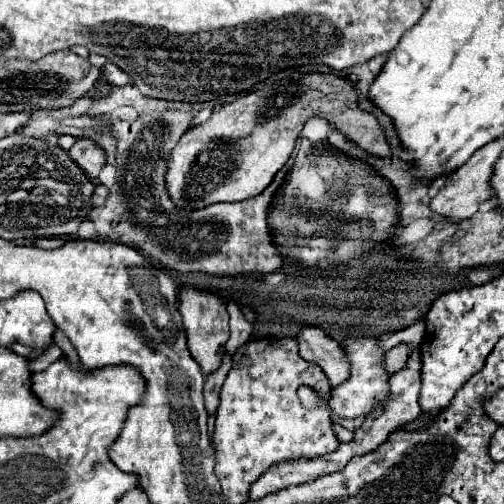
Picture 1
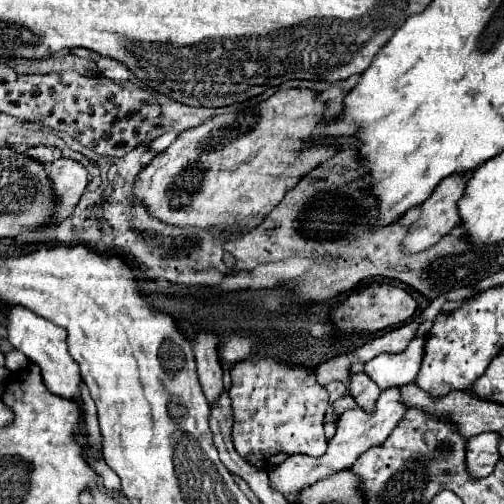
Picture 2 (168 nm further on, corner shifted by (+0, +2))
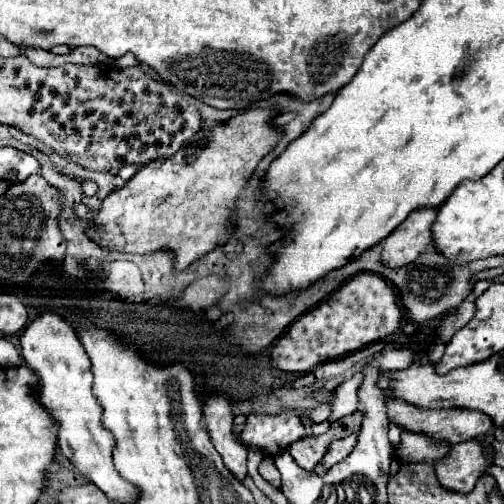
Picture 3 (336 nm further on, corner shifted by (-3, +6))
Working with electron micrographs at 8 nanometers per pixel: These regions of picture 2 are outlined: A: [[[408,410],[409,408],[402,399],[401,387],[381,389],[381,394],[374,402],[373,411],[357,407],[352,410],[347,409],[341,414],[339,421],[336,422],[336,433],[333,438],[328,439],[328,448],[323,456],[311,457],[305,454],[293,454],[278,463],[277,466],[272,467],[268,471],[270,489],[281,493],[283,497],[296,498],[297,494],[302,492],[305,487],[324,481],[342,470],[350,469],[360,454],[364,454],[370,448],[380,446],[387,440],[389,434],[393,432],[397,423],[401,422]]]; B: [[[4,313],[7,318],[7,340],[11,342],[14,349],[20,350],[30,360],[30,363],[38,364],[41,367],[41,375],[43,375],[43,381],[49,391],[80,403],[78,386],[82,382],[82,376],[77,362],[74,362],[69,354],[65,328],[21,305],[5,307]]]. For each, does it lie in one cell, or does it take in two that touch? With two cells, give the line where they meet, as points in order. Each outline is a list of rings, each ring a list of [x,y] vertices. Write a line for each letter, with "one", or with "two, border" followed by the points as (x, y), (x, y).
A: one
B: one

